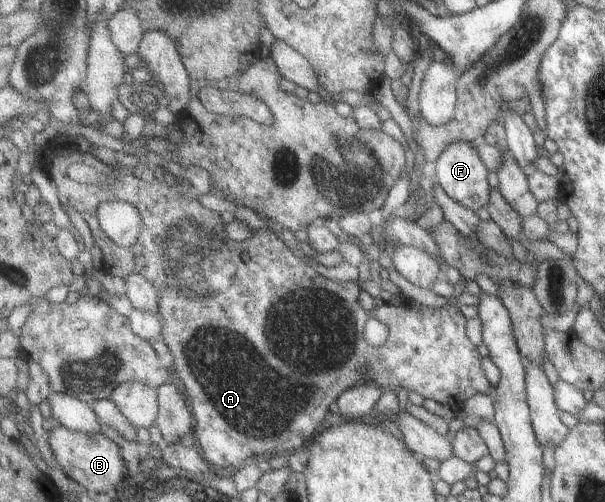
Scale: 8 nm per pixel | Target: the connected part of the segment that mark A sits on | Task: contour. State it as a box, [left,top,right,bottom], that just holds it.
[40,137,495,468]

